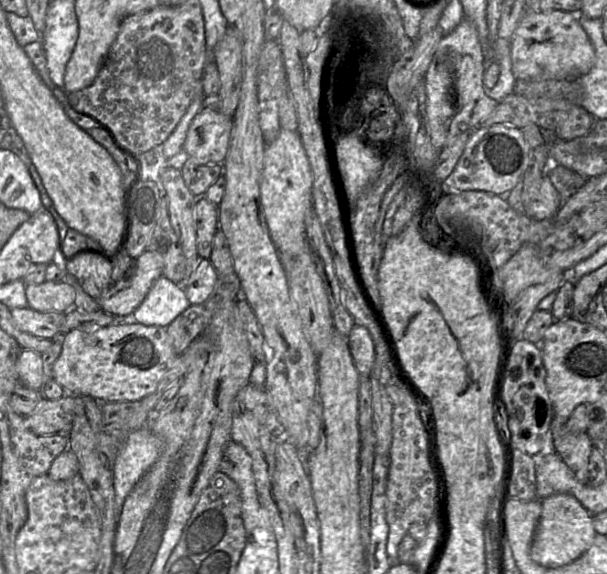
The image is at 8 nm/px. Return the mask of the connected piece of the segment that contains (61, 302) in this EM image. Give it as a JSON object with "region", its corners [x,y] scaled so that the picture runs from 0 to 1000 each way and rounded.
{"region":[[[109,490],[43,497],[46,535],[64,544],[110,544],[122,535],[124,505]]]}

